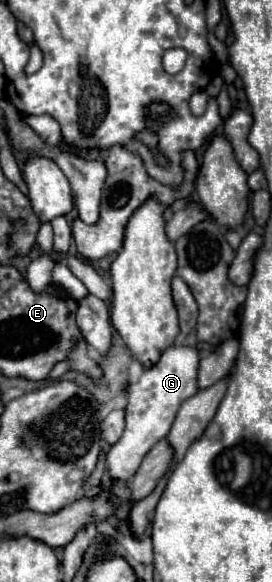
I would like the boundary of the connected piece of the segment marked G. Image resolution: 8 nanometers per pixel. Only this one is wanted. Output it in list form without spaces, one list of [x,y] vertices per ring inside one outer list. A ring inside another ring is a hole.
[[[170,347],[162,353],[160,361],[142,373],[142,377],[130,385],[128,389],[128,405],[126,405],[126,427],[122,437],[110,447],[106,453],[108,471],[112,477],[110,493],[120,501],[130,501],[130,477],[138,471],[144,455],[168,435],[172,421],[180,409],[180,405],[198,391],[196,371],[198,371],[200,355],[192,347]]]

